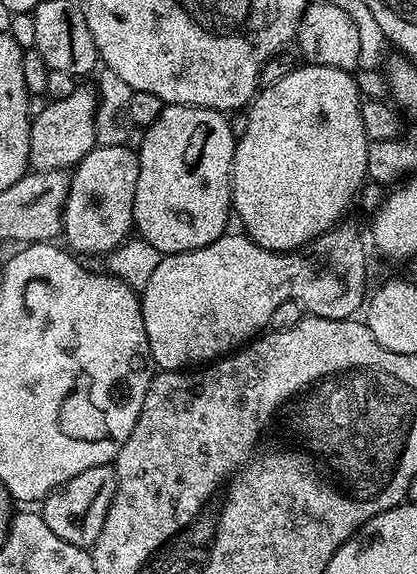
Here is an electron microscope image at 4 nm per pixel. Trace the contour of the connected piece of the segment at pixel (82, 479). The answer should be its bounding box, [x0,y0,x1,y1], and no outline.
[41,466,117,549]

